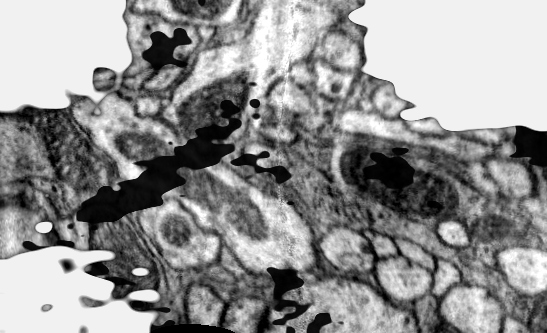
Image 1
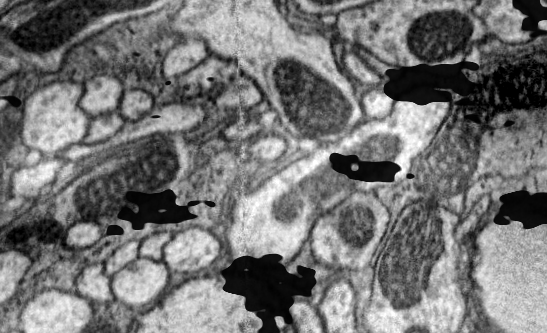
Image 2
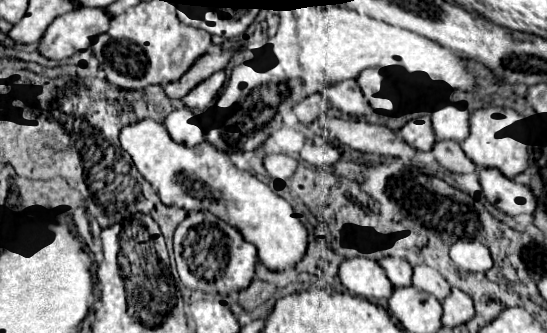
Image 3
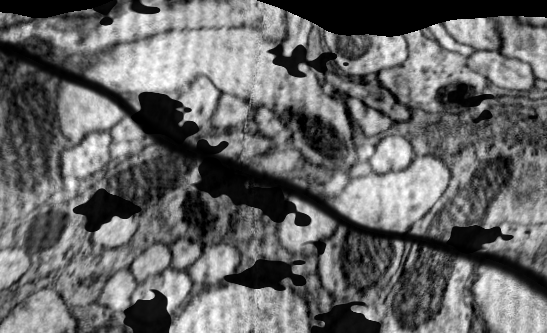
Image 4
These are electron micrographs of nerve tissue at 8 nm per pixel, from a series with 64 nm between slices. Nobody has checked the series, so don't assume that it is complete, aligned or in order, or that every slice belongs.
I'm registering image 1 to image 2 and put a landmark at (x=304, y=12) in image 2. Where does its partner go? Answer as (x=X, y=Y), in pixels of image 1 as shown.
(x=224, y=22)

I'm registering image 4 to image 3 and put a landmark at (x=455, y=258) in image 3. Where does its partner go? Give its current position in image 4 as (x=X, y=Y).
(x=124, y=232)

